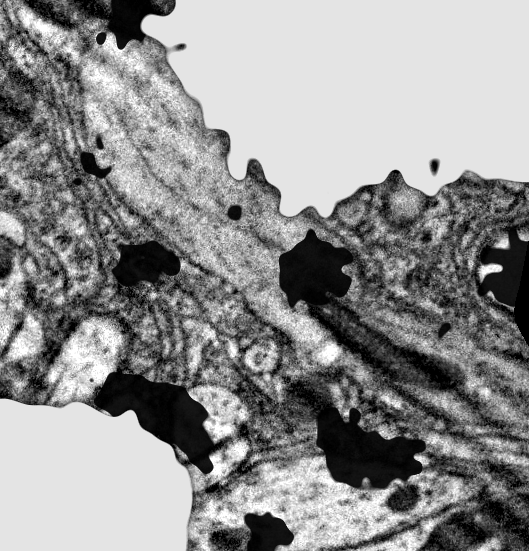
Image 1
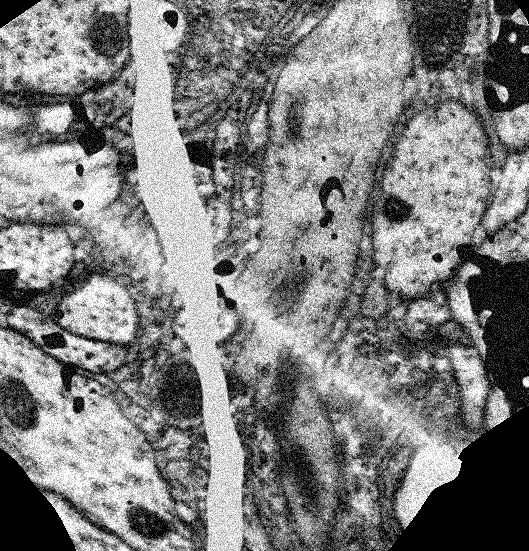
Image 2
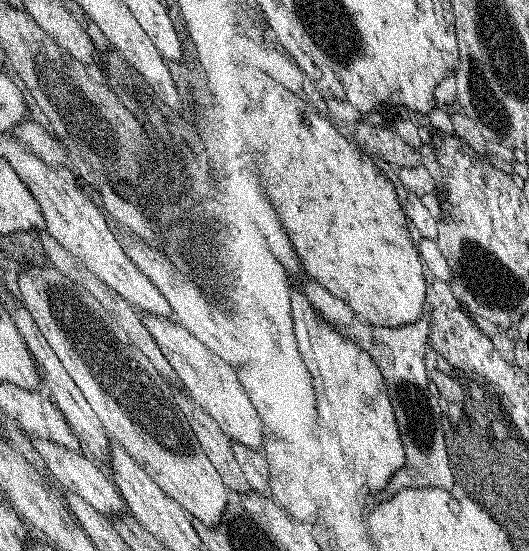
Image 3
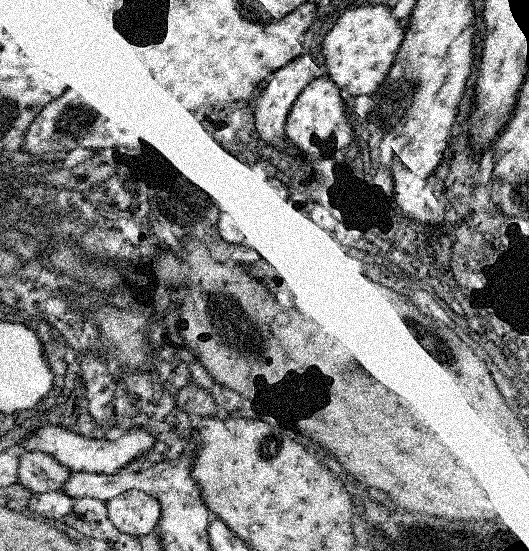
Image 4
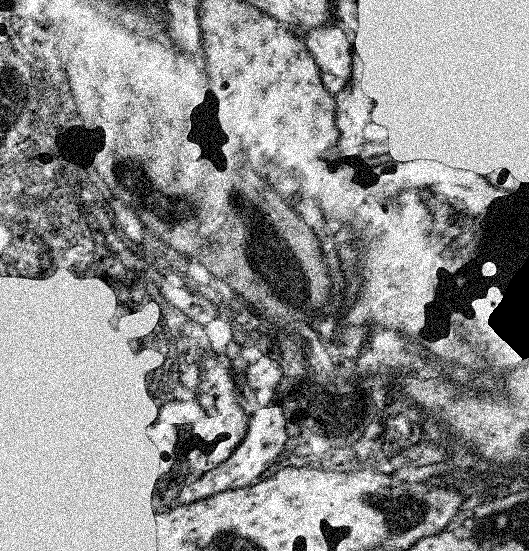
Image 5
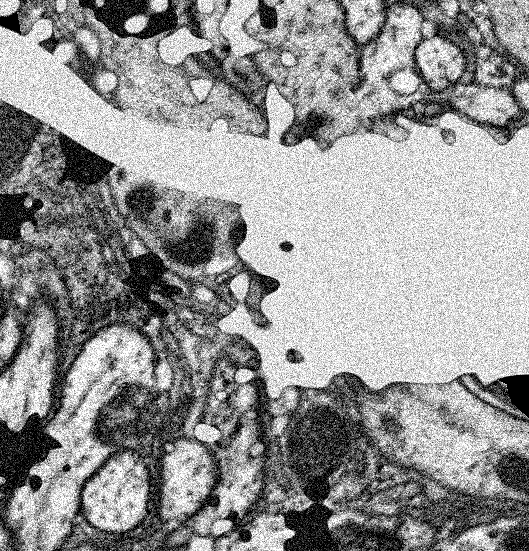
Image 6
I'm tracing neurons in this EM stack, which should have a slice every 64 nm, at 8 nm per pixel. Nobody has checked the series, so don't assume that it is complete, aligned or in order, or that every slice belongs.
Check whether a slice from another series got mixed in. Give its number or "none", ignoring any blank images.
3

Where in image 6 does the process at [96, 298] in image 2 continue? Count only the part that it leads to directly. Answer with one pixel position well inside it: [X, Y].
[187, 475]

